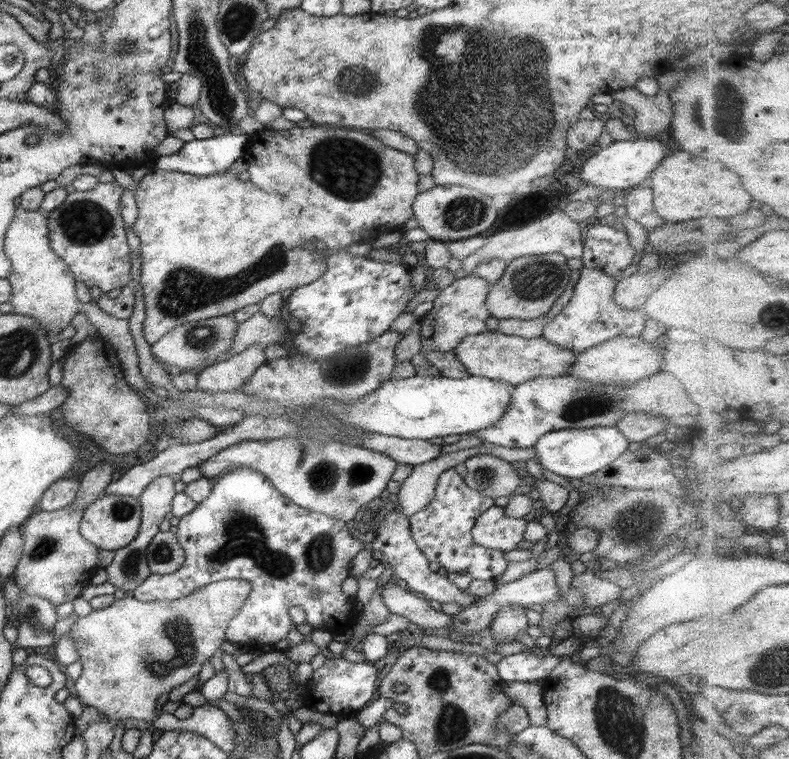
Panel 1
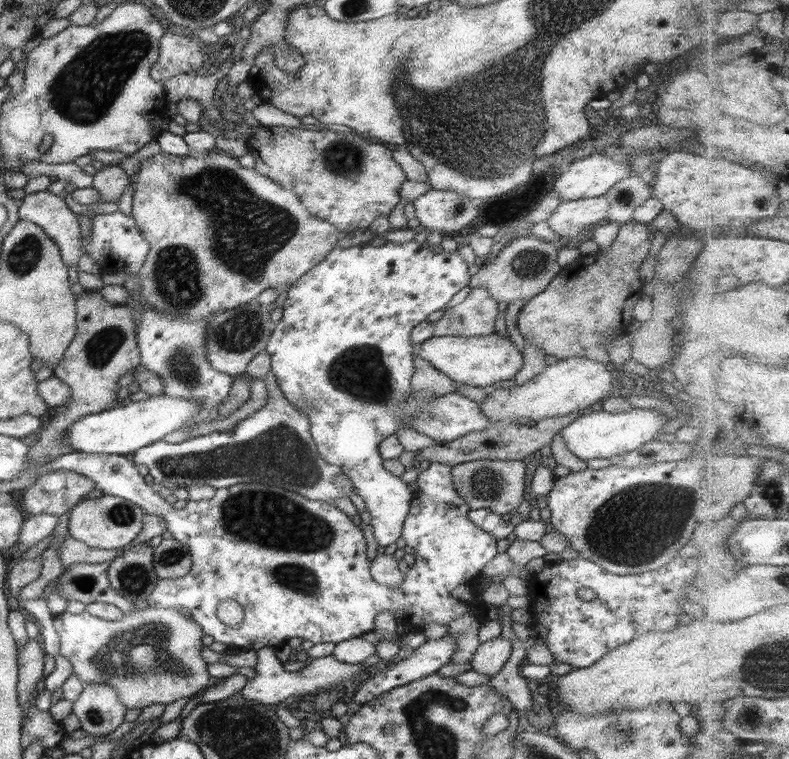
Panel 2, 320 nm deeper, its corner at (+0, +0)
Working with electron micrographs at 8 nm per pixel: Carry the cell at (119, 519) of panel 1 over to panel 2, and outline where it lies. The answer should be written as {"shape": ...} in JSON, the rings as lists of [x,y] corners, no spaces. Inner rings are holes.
{"shape":[[[93,494],[79,501],[69,512],[67,531],[71,538],[83,542],[88,548],[122,550],[142,529],[142,508],[116,496]]]}

